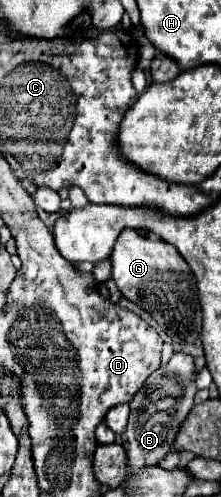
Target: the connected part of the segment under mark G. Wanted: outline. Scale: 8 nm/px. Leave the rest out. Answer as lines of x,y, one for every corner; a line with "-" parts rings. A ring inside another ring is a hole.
125,229
113,247
111,263
111,279
123,297
151,313
175,343
193,343
199,339
203,325
199,291
193,289
193,275
187,261
171,243
153,241
135,229

